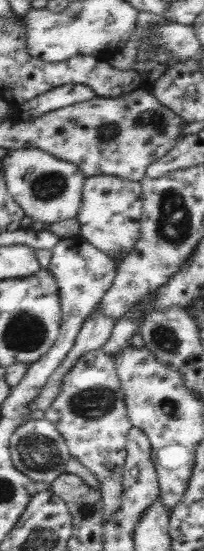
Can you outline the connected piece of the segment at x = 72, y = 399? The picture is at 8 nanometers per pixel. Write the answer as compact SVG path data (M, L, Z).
M95 349L84 353L67 371L53 403L45 410L45 419L53 423L69 448L71 458L81 462L101 485L104 501L103 529L121 509L123 465L127 459L125 444L132 428L124 391L118 378L115 359Z

